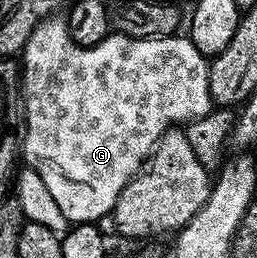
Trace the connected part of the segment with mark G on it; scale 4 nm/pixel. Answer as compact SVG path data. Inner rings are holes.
M50 17L25 42L23 58L23 159L25 155L26 164L43 177L43 185L73 225L106 218L121 190L153 154L161 134L174 125L202 119L215 107L209 93L210 60L180 34L132 39L109 33L94 47L80 47L69 36L66 20Z

